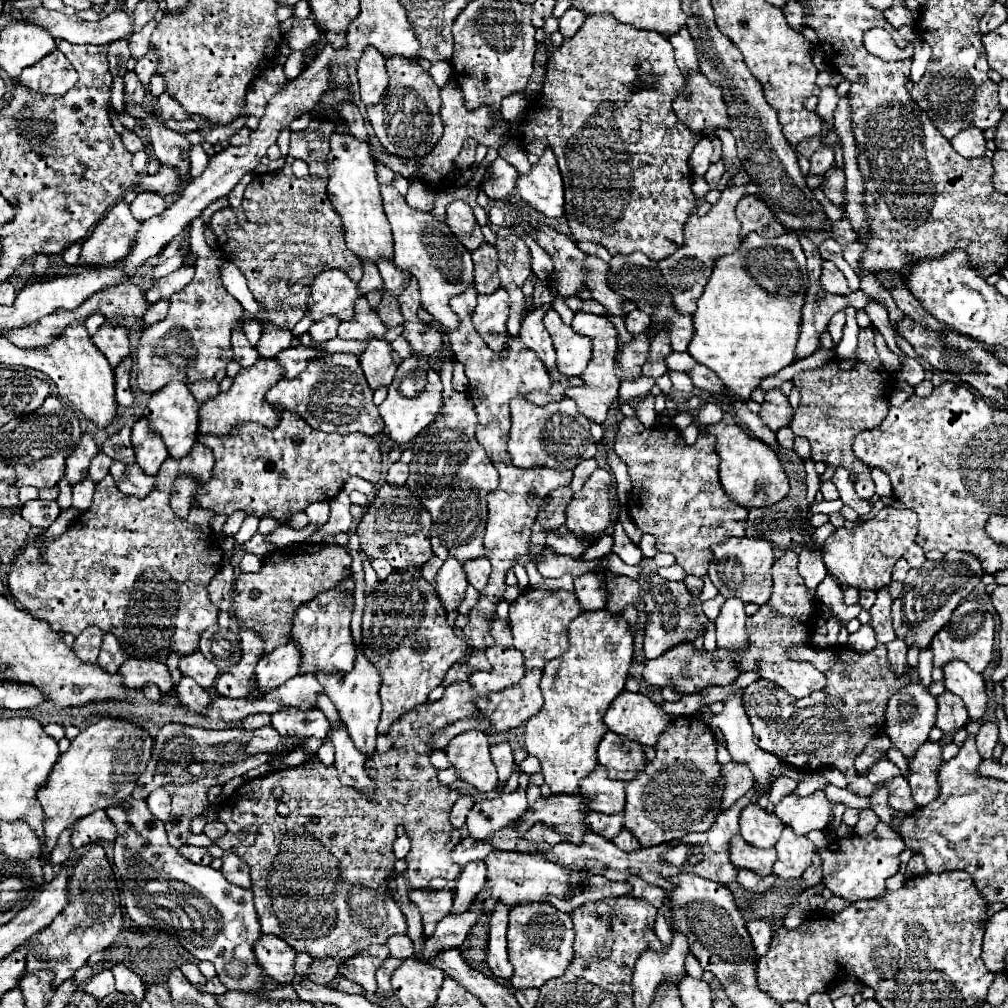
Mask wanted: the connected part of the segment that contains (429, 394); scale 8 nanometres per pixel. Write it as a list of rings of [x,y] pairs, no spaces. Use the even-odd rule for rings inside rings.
[[[412,356],[404,360],[394,376],[394,382],[388,386],[386,400],[378,406],[378,412],[384,420],[384,434],[396,442],[404,444],[418,436],[434,418],[440,414],[442,408],[442,382],[438,372],[426,364],[424,358]]]

